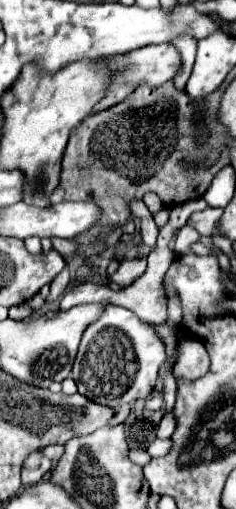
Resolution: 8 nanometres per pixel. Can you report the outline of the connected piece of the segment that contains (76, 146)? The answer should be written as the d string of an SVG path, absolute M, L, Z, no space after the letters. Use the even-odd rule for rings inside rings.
M169 80L161 88L151 88L147 84L141 84L121 104L85 118L69 138L69 144L63 156L61 184L57 186L57 192L53 192L51 204L59 204L67 200L77 202L77 200L91 198L101 210L101 216L95 222L95 226L113 228L113 226L127 224L129 220L127 202L131 198L143 198L143 194L147 192L155 192L165 206L175 206L193 198L201 198L205 190L209 188L217 168L195 170L191 172L191 178L189 178L189 170L185 170L177 160L173 160L173 122L189 122L189 104L191 104L189 94L185 90L177 90L173 80Z

